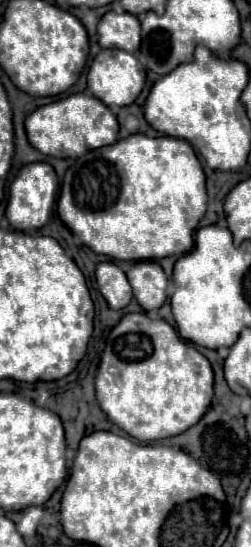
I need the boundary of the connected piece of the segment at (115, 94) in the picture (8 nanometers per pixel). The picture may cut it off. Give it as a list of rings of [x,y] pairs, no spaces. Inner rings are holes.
[[[101,50],[89,66],[87,86],[91,94],[99,98],[105,106],[129,106],[141,94],[145,86],[145,76],[147,76],[145,66],[133,54],[125,50]]]

